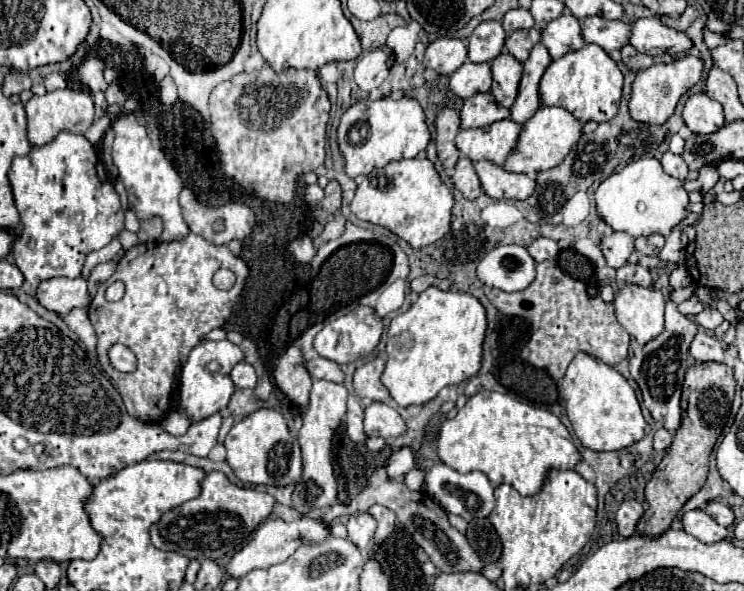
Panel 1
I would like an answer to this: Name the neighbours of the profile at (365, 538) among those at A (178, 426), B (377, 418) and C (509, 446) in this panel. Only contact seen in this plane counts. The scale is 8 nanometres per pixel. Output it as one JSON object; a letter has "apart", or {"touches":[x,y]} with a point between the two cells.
{"A":"apart","B":"apart","C":"apart"}

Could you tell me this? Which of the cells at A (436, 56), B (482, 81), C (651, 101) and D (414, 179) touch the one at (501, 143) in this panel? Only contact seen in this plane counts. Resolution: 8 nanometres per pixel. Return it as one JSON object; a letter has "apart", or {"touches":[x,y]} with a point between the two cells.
{"A":"apart","B":"apart","C":"apart","D":"apart"}

